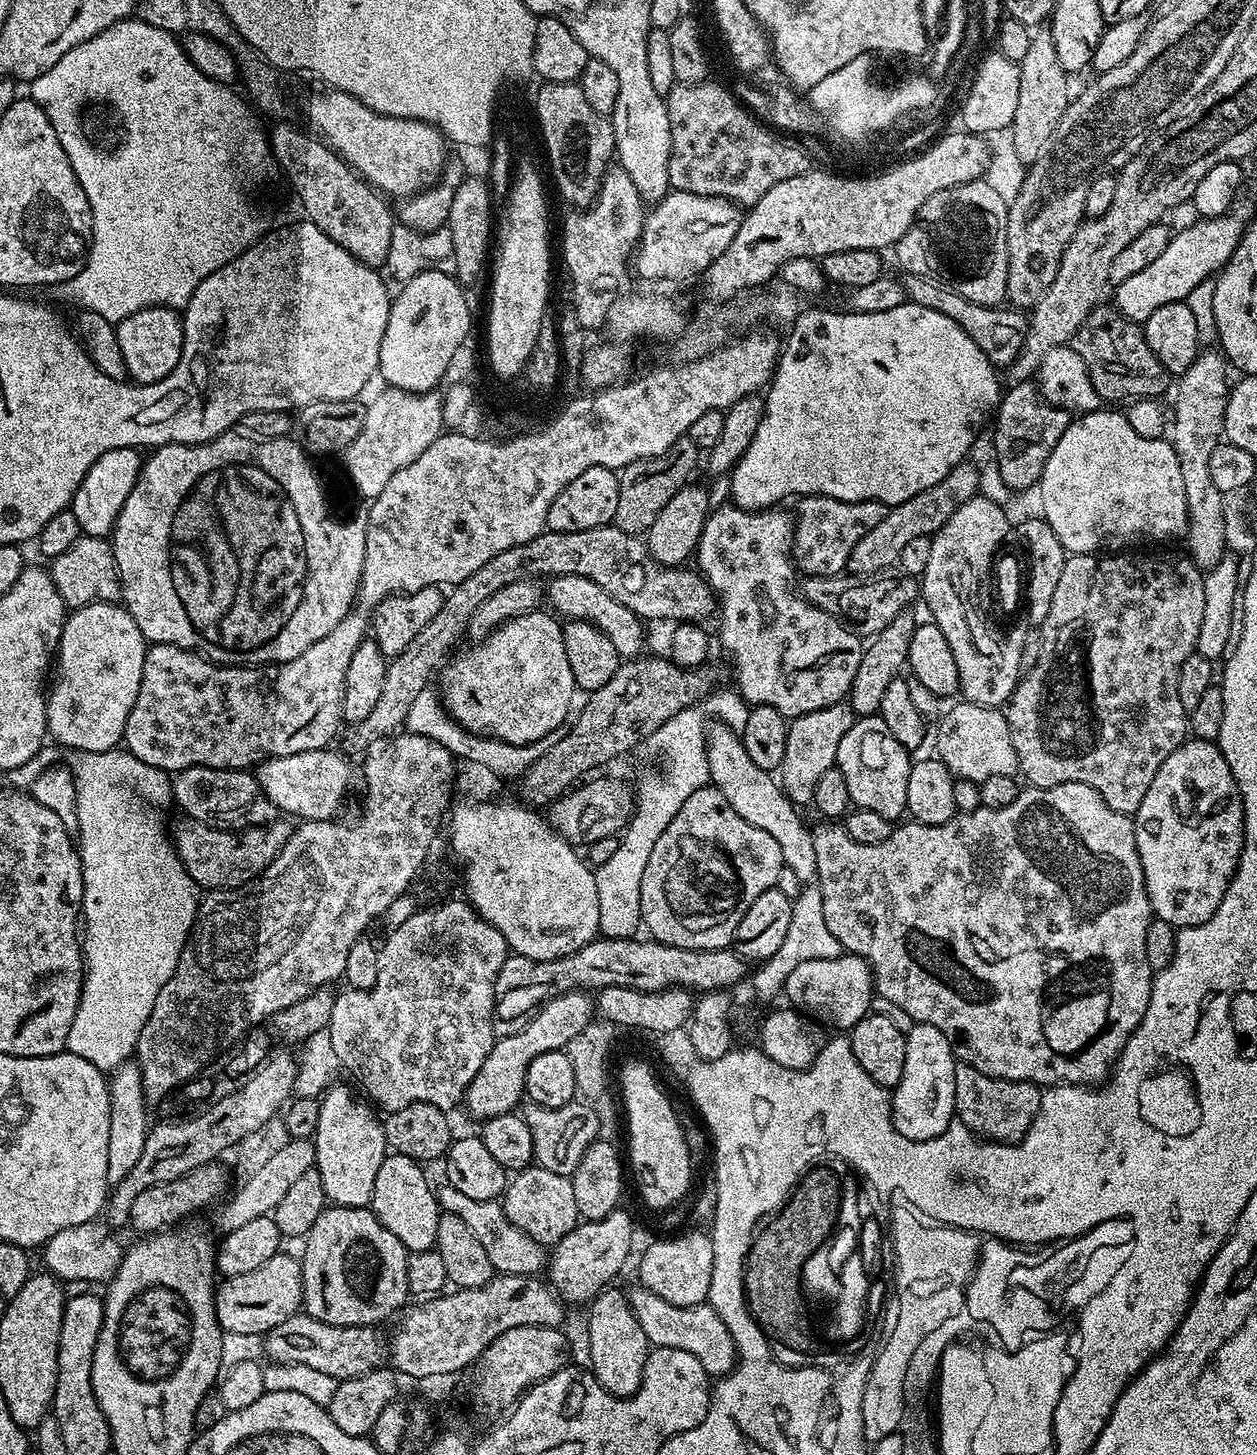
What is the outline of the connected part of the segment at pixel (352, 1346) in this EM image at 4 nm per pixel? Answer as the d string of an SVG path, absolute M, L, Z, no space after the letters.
M297 1314L286 1318L282 1326L274 1326L274 1330L263 1335L265 1357L272 1364L297 1364L310 1366L319 1373L330 1374L338 1381L358 1378L383 1368L389 1357L389 1345L376 1334L372 1326L362 1328L343 1328L326 1322L318 1322L318 1318L307 1314Z

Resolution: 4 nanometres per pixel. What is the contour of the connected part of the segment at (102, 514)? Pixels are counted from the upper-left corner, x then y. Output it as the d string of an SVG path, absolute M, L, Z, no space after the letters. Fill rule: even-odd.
M119 448L102 454L102 458L98 458L98 462L90 466L70 505L70 511L74 518L78 518L78 526L83 535L107 537L111 533L122 506L126 506L126 498L130 498L130 490L134 490L140 480L140 455L135 448Z

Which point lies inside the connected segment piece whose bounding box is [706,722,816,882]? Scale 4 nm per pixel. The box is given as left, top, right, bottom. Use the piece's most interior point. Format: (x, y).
(756, 795)

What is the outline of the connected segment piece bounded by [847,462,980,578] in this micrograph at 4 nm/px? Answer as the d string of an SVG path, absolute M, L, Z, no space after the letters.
M965 462L954 466L942 482L930 486L930 490L922 490L922 494L914 494L914 498L906 498L906 502L894 504L889 507L886 518L874 526L874 530L869 530L860 541L854 545L854 550L850 550L847 571L851 575L861 578L866 576L875 576L883 573L885 570L899 561L902 550L913 538L922 538L923 536L935 536L936 531L962 506L970 500L976 499L980 490L980 468L972 465L971 462Z

